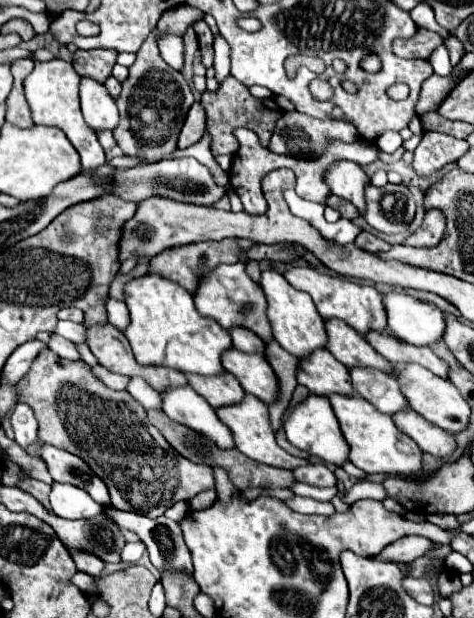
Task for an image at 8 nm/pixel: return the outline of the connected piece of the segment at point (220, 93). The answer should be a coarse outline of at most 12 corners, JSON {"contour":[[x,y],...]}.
{"contour":[[227,76],[205,92],[211,152],[235,154],[237,128],[269,146],[283,110]]}

